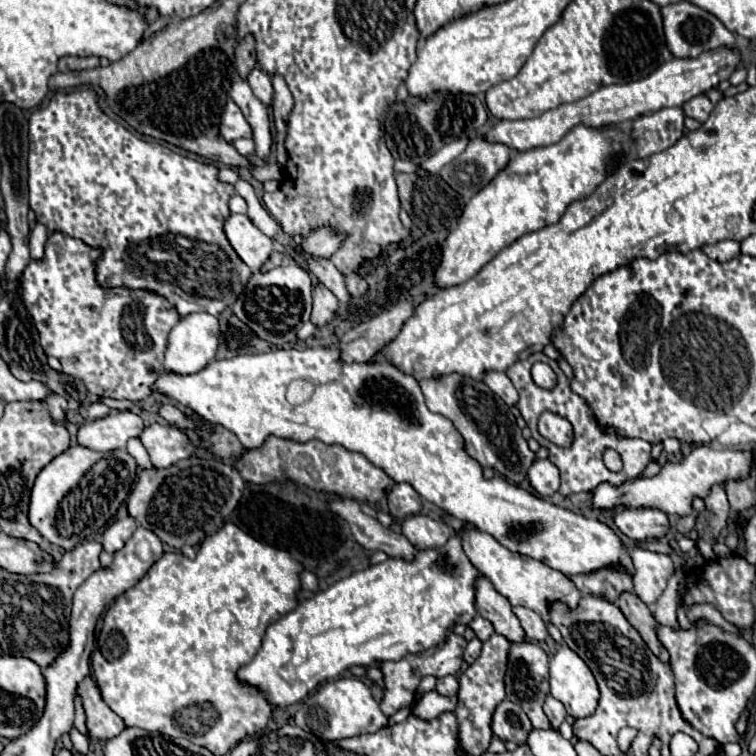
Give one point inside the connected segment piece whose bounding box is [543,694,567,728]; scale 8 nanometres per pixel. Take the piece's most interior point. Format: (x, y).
(553, 708)

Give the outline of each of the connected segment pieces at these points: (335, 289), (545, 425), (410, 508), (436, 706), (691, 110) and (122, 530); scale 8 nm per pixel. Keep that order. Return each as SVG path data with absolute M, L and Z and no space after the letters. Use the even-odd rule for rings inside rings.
M309 260L309 268L319 278L319 282L337 296L337 300L341 304L351 302L351 296L347 292L347 284L345 284L345 276L329 260Z
M543 412L537 422L537 430L543 438L553 442L559 448L569 448L573 442L573 426L559 414Z
M395 484L387 494L387 508L395 520L403 520L421 510L421 496L417 496L409 484Z
M434 690L428 692L413 706L413 714L415 716L421 716L425 720L431 720L435 716L439 716L441 712L447 712L447 710L455 710L457 706L457 696L437 696L434 694Z
M695 96L693 100L689 100L689 104L683 104L683 112L699 122L705 122L713 112L713 104L707 96Z
M131 516L113 522L113 524L103 532L103 548L105 548L109 554L115 554L115 552L121 550L121 548L125 546L125 542L133 536L135 528L137 528L137 522L135 522Z

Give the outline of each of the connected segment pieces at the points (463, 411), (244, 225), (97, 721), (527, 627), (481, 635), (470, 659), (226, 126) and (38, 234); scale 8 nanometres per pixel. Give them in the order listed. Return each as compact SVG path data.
M447 374L425 378L419 382L419 386L425 394L427 408L431 412L443 414L455 424L455 428L465 436L465 448L469 448L469 454L481 466L491 466L495 472L499 472L513 484L519 484L527 476L527 468L529 464L533 464L535 454L523 440L509 406L483 382L461 374Z
M231 214L225 220L225 236L237 256L251 268L259 270L263 262L273 252L273 240L267 238L251 220L247 214Z
M85 678L77 692L83 698L83 708L87 714L87 728L91 730L93 736L97 736L101 742L117 736L125 724L123 720L101 700L101 694L97 692L97 686L91 678Z
M515 606L513 608L513 614L519 618L519 622L521 622L523 630L525 630L525 636L529 640L541 642L541 640L545 640L549 636L547 634L547 626L545 626L543 618L537 612L533 612L529 608L523 608L523 606Z
M475 616L471 622L469 622L469 628L475 632L475 636L485 642L495 630L493 630L493 624L489 624L489 620L481 618L481 616Z
M473 638L473 640L467 644L467 648L465 648L465 656L463 656L463 660L467 660L467 664L473 664L473 662L477 660L479 652L481 652L481 642L479 642L477 638Z
M229 100L229 104L225 106L225 112L221 114L221 134L229 142L237 138L251 138L251 126L247 124L239 106L233 100Z
M37 224L29 236L29 250L31 250L33 260L43 260L45 240L47 240L47 230L43 224Z

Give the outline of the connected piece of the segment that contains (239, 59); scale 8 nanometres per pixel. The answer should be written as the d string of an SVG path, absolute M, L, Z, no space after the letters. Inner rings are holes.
M247 36L239 42L237 50L235 50L235 70L237 74L247 80L247 76L251 74L251 70L257 66L257 60L255 60L255 48L253 48L253 38Z

